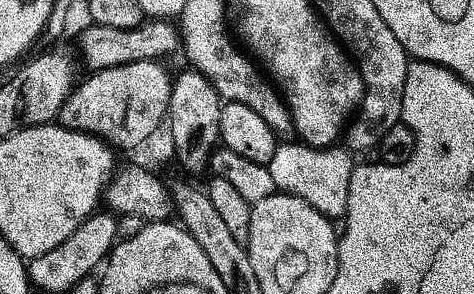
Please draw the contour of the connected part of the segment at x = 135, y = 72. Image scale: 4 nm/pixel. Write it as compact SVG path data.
M157 60L132 62L130 65L116 66L114 69L95 71L90 77L75 89L68 102L61 110L58 122L61 127L73 132L96 136L99 140L118 150L129 150L147 142L162 123L170 115L170 99L172 98L174 80L166 73L165 63Z

